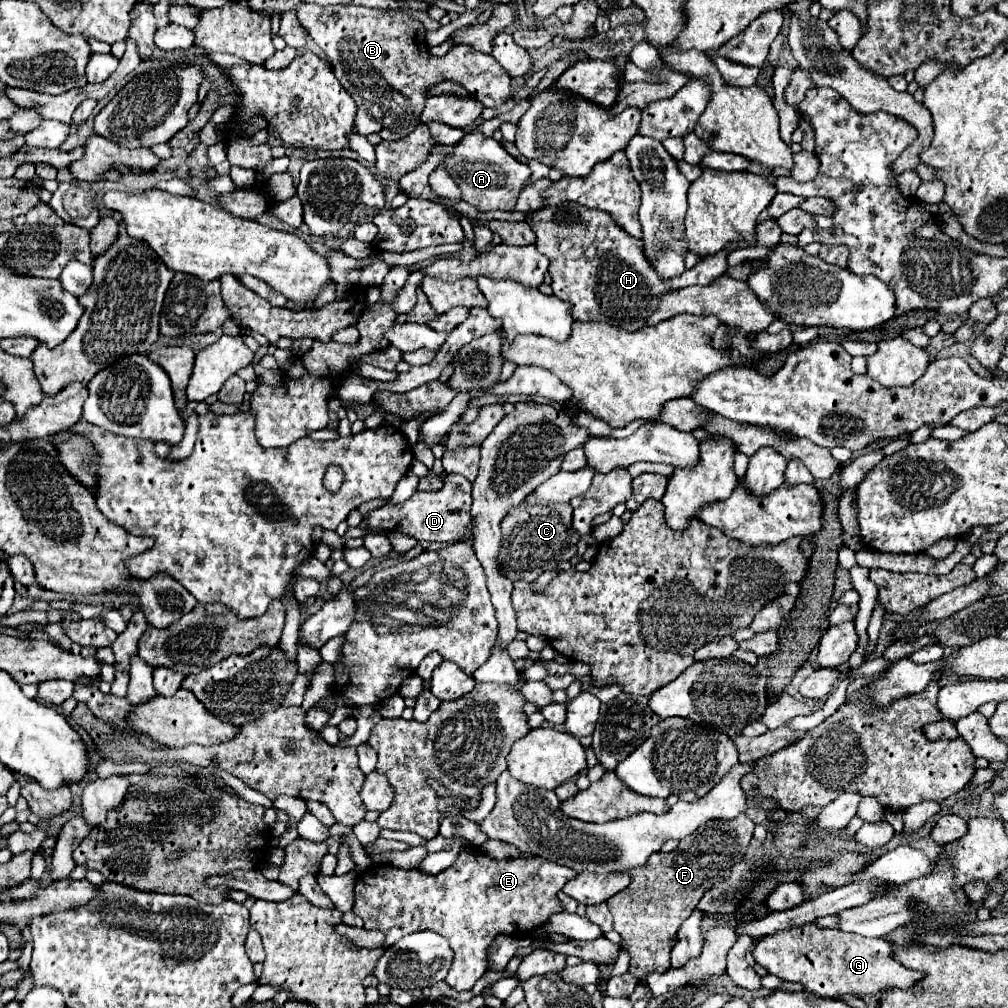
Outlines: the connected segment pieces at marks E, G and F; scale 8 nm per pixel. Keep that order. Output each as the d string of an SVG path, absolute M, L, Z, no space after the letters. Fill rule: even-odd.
M477 848L477 854L473 850L461 850L457 860L443 870L441 874L425 874L417 868L413 870L401 870L387 864L373 864L363 872L355 882L355 906L353 912L363 918L363 928L369 930L381 930L385 934L383 948L393 946L399 938L417 932L417 930L433 930L449 940L449 946L453 950L453 964L445 978L445 982L457 990L471 990L475 982L487 972L487 948L493 942L495 936L507 934L507 936L529 936L533 928L543 926L551 914L561 912L561 902L557 894L569 882L575 878L577 872L543 860L543 858L517 858L517 860L493 860L487 854L483 854Z
M815 924L763 936L757 940L753 950L755 962L765 966L769 974L787 982L801 982L813 996L833 1000L839 1000L843 994L861 998L867 994L887 992L891 988L911 988L917 984L923 978L923 972L905 968L893 958L893 954L895 950L885 938L863 938L859 934L847 934L841 930L817 928Z
M745 814L733 820L713 820L707 822L707 828L693 832L691 836L679 842L679 848L671 854L657 852L641 868L629 872L631 884L607 900L613 914L613 930L621 936L621 948L629 952L629 974L637 978L639 984L647 986L645 976L649 972L667 972L671 938L677 934L679 926L695 906L701 896L729 878L733 864L743 860L747 846L753 838L753 820Z

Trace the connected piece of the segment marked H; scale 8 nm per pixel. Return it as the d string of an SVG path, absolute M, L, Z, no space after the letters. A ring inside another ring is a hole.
M571 202L531 212L527 214L527 224L537 234L537 250L549 258L553 294L573 304L573 318L579 322L595 320L623 330L639 330L647 326L647 316L659 306L661 292L673 292L693 284L707 286L727 266L729 250L723 250L699 260L695 268L685 270L675 280L659 280L655 268L647 264L641 240L631 238L615 226L609 214Z

